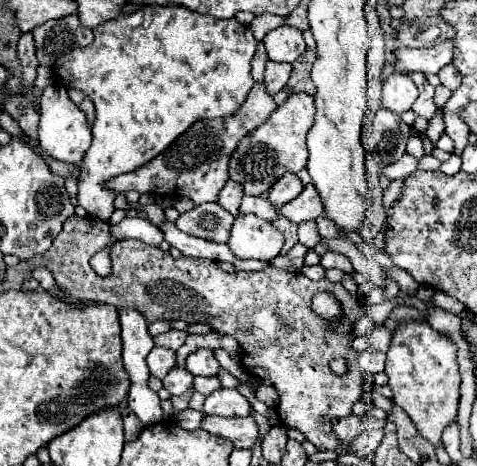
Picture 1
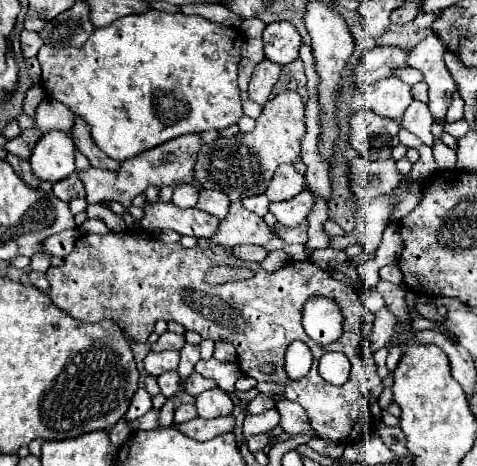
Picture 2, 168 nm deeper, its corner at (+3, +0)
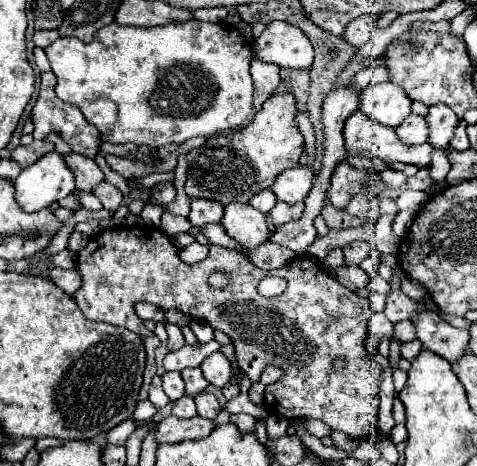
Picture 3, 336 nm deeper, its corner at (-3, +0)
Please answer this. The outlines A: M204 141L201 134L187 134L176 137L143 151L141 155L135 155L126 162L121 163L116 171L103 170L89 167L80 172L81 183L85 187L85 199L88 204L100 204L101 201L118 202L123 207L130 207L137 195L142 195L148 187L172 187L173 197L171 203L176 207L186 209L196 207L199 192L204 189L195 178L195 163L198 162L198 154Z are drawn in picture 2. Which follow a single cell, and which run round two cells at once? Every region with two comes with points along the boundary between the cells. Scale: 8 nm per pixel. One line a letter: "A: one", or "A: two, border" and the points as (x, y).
A: two, border (173, 188), (179, 183), (187, 183), (191, 184), (198, 192)

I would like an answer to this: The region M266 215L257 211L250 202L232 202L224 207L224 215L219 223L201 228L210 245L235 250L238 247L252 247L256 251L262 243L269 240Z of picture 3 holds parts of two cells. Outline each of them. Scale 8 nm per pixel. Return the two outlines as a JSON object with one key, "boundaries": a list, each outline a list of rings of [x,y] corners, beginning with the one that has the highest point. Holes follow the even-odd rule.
{"boundaries":[[[[232,202],[225,205],[220,224],[236,240],[238,247],[252,247],[252,252],[269,240],[266,215],[254,209],[250,202]]],[[[212,223],[201,228],[201,232],[205,235],[210,245],[219,245],[219,247],[228,248],[228,250],[238,249],[238,244],[233,237],[230,237],[219,223]]]]}

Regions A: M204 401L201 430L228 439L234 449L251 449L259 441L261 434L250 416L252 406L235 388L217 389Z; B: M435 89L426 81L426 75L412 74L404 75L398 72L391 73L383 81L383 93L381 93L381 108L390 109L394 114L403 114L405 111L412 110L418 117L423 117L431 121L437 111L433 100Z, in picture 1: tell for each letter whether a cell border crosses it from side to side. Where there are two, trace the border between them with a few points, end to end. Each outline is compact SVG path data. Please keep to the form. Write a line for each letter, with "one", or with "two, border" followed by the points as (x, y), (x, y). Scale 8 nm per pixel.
A: two, border (204, 415), (227, 416), (249, 416)
B: two, border (411, 76), (410, 78), (418, 92), (416, 99), (410, 106), (411, 109)

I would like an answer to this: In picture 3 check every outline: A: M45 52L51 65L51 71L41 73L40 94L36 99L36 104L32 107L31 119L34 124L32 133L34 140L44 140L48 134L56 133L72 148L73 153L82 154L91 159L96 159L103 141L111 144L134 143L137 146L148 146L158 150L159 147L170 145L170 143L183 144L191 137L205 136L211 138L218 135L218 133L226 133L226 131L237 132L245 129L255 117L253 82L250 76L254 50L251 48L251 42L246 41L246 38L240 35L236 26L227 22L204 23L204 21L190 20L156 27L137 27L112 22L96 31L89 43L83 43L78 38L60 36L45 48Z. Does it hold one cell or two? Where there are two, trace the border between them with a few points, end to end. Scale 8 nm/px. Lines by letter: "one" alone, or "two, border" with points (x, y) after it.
A: two, border (51, 69), (56, 77), (54, 92), (65, 102), (73, 105), (99, 131), (103, 140)

